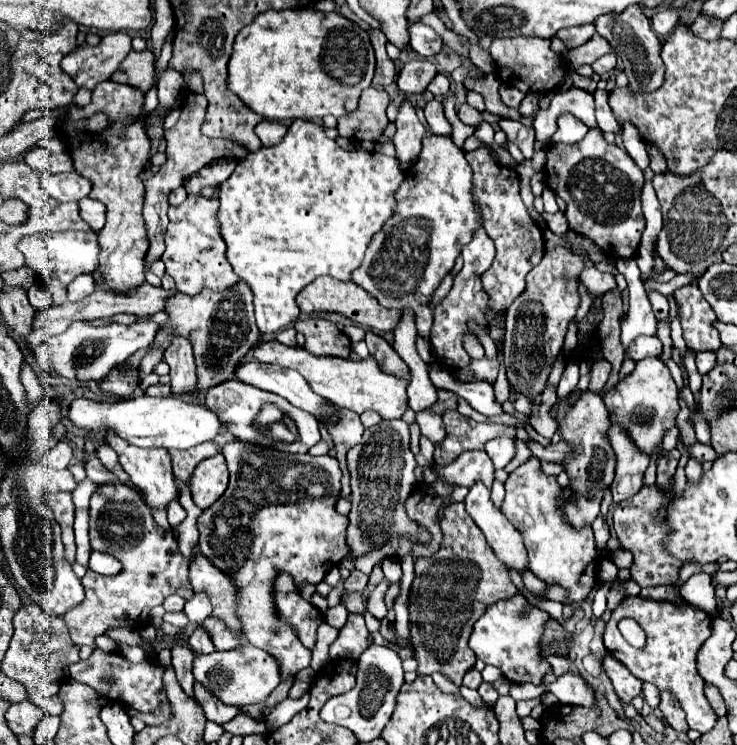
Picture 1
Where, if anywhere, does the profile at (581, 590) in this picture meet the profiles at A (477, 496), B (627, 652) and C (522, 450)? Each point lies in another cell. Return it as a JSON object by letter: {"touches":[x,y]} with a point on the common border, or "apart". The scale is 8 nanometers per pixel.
{"A":{"touches":[519,534]},"B":"apart","C":{"touches":[521,464]}}

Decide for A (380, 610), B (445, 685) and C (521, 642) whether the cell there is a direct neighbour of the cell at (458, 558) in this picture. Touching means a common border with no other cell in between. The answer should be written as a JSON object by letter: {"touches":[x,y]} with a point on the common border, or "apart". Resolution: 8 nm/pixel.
{"A":"apart","B":{"touches":[446,677]},"C":{"touches":[480,618]}}

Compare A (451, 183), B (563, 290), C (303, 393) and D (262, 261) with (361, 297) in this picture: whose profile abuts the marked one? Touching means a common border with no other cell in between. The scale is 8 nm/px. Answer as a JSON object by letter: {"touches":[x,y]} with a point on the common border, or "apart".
{"A":{"touches":[374,296]},"B":"apart","C":"apart","D":{"touches":[311,283]}}

